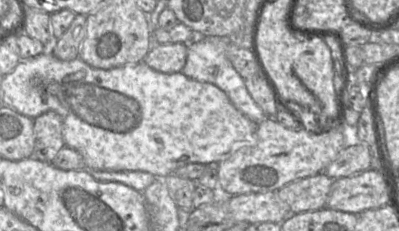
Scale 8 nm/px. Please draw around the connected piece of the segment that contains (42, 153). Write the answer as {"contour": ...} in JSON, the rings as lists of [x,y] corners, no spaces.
{"contour":[[[48,111],[33,119],[35,146],[33,157],[51,162],[64,147],[63,123],[54,111]]]}

